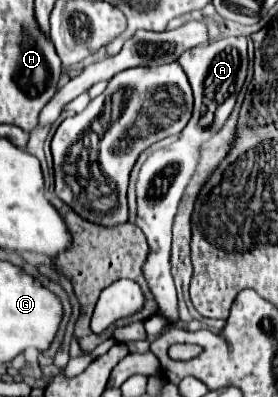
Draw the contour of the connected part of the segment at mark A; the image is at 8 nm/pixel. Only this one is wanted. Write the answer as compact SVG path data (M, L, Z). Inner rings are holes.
M225 37L219 41L213 41L205 47L191 49L183 53L179 59L179 65L189 77L189 83L193 87L195 95L195 109L193 117L187 123L187 127L181 131L179 141L151 153L147 161L143 163L139 177L137 177L137 219L135 225L145 233L147 243L151 247L147 263L143 267L145 279L159 303L159 309L165 313L165 317L171 323L179 321L179 307L177 307L177 291L171 277L171 263L169 263L169 251L171 251L171 225L173 217L177 213L179 201L185 195L185 187L189 185L195 167L201 159L201 147L205 141L209 141L229 119L235 103L237 103L237 91L243 87L247 77L247 37Z

